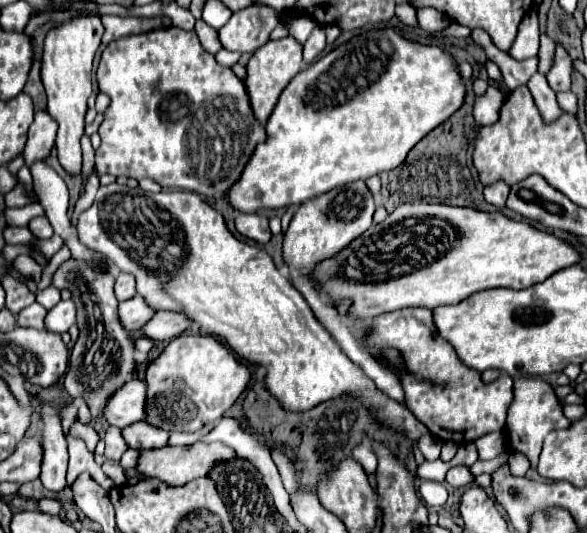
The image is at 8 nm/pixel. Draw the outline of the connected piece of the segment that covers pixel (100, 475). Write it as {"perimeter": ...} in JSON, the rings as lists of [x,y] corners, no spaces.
{"perimeter":[[[69,437],[69,469],[67,469],[67,483],[71,485],[79,473],[89,473],[105,491],[113,485],[113,481],[101,471],[101,467],[95,463],[93,455],[87,451],[85,441],[79,437]]]}

